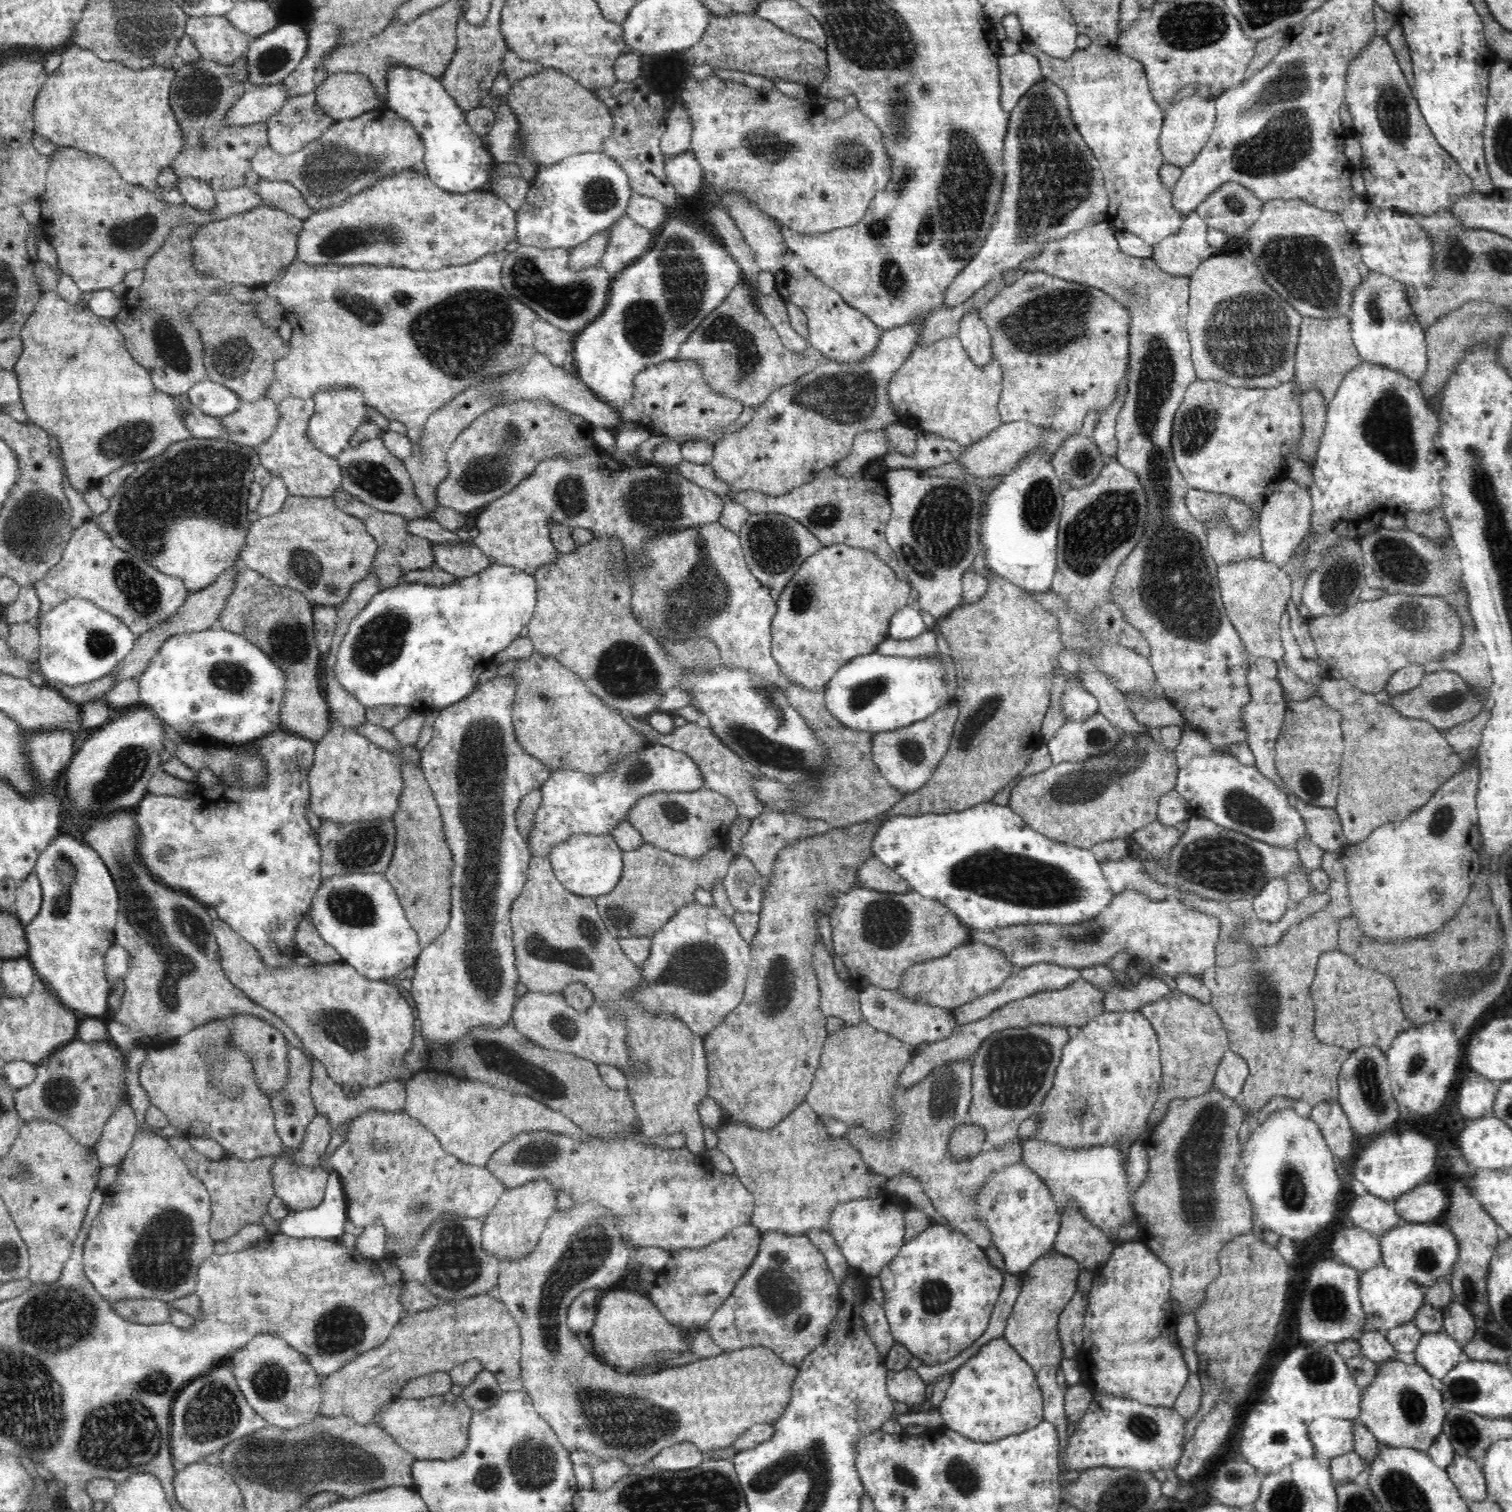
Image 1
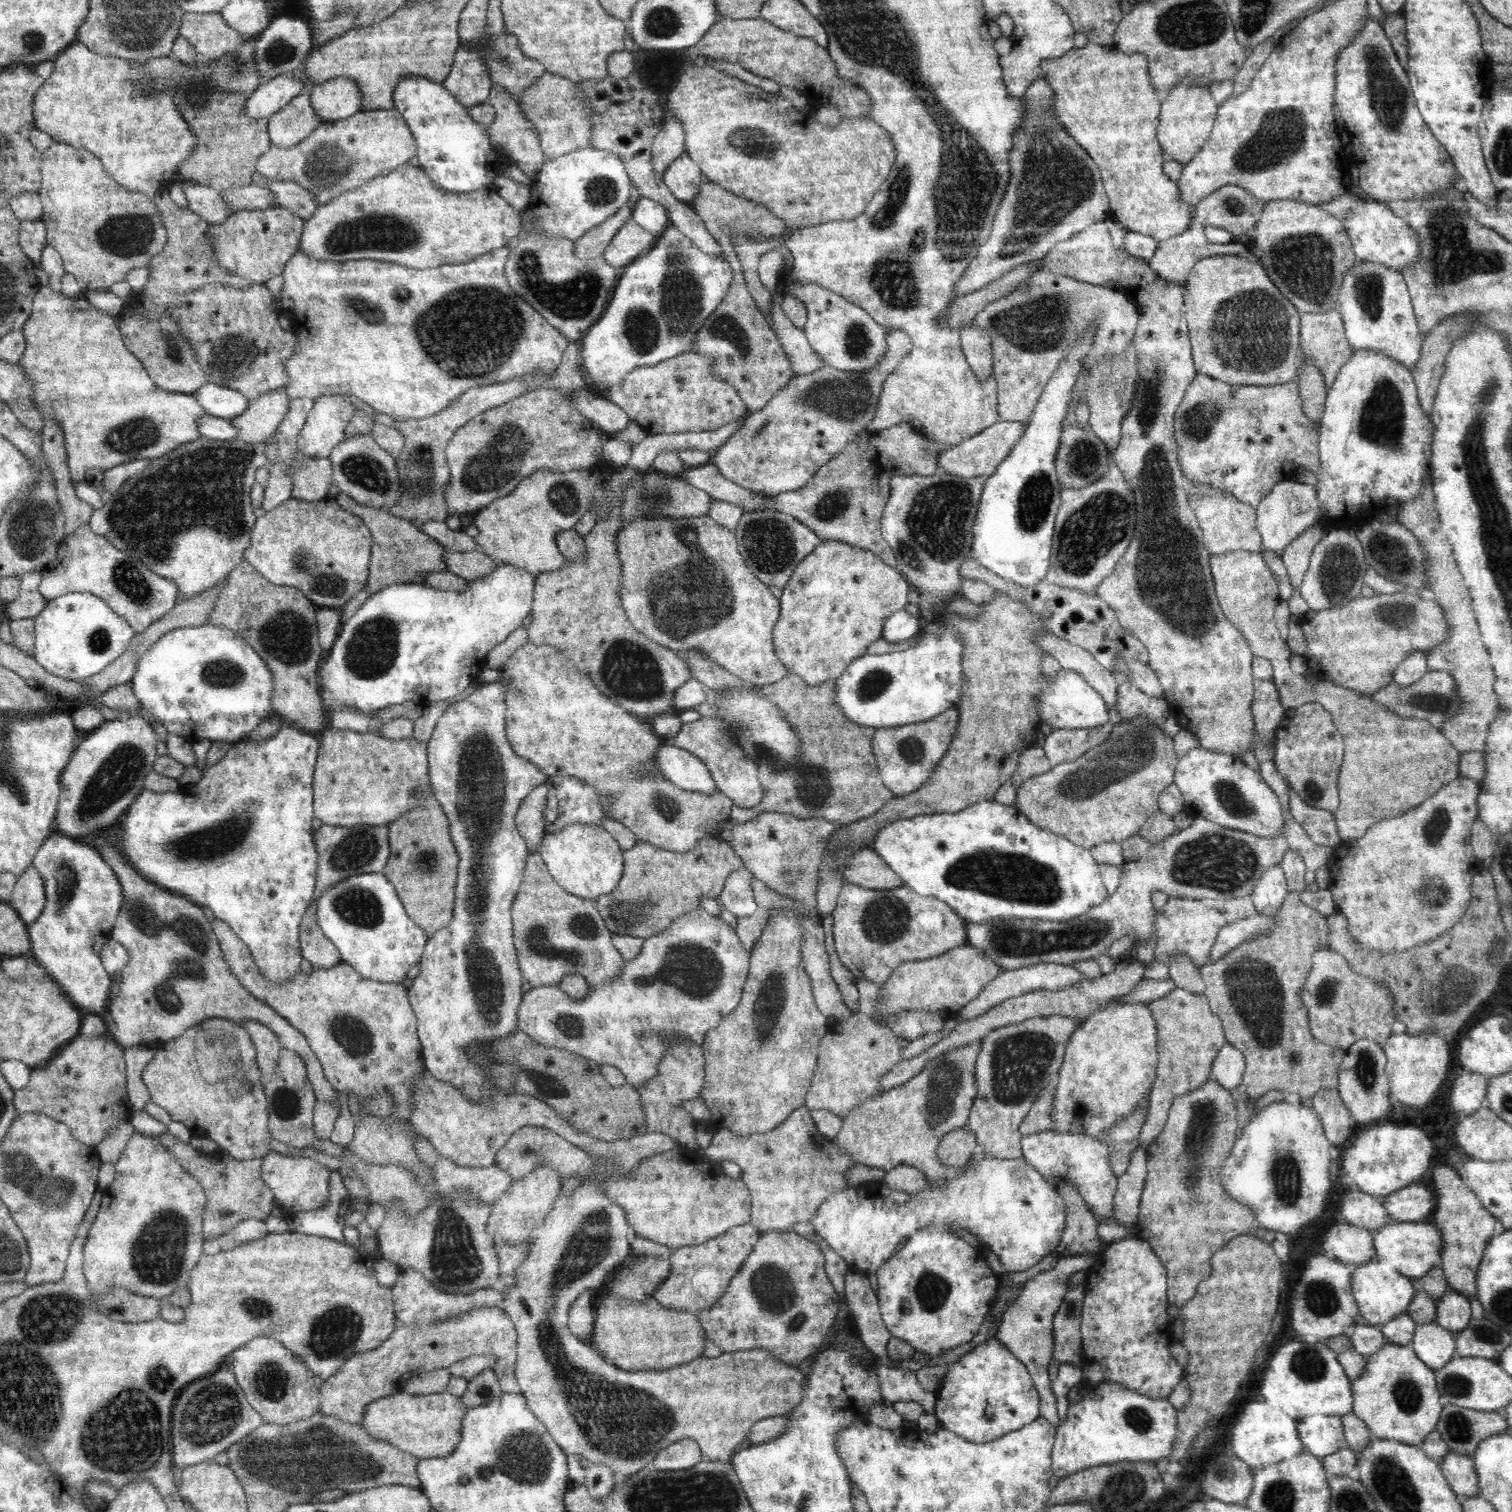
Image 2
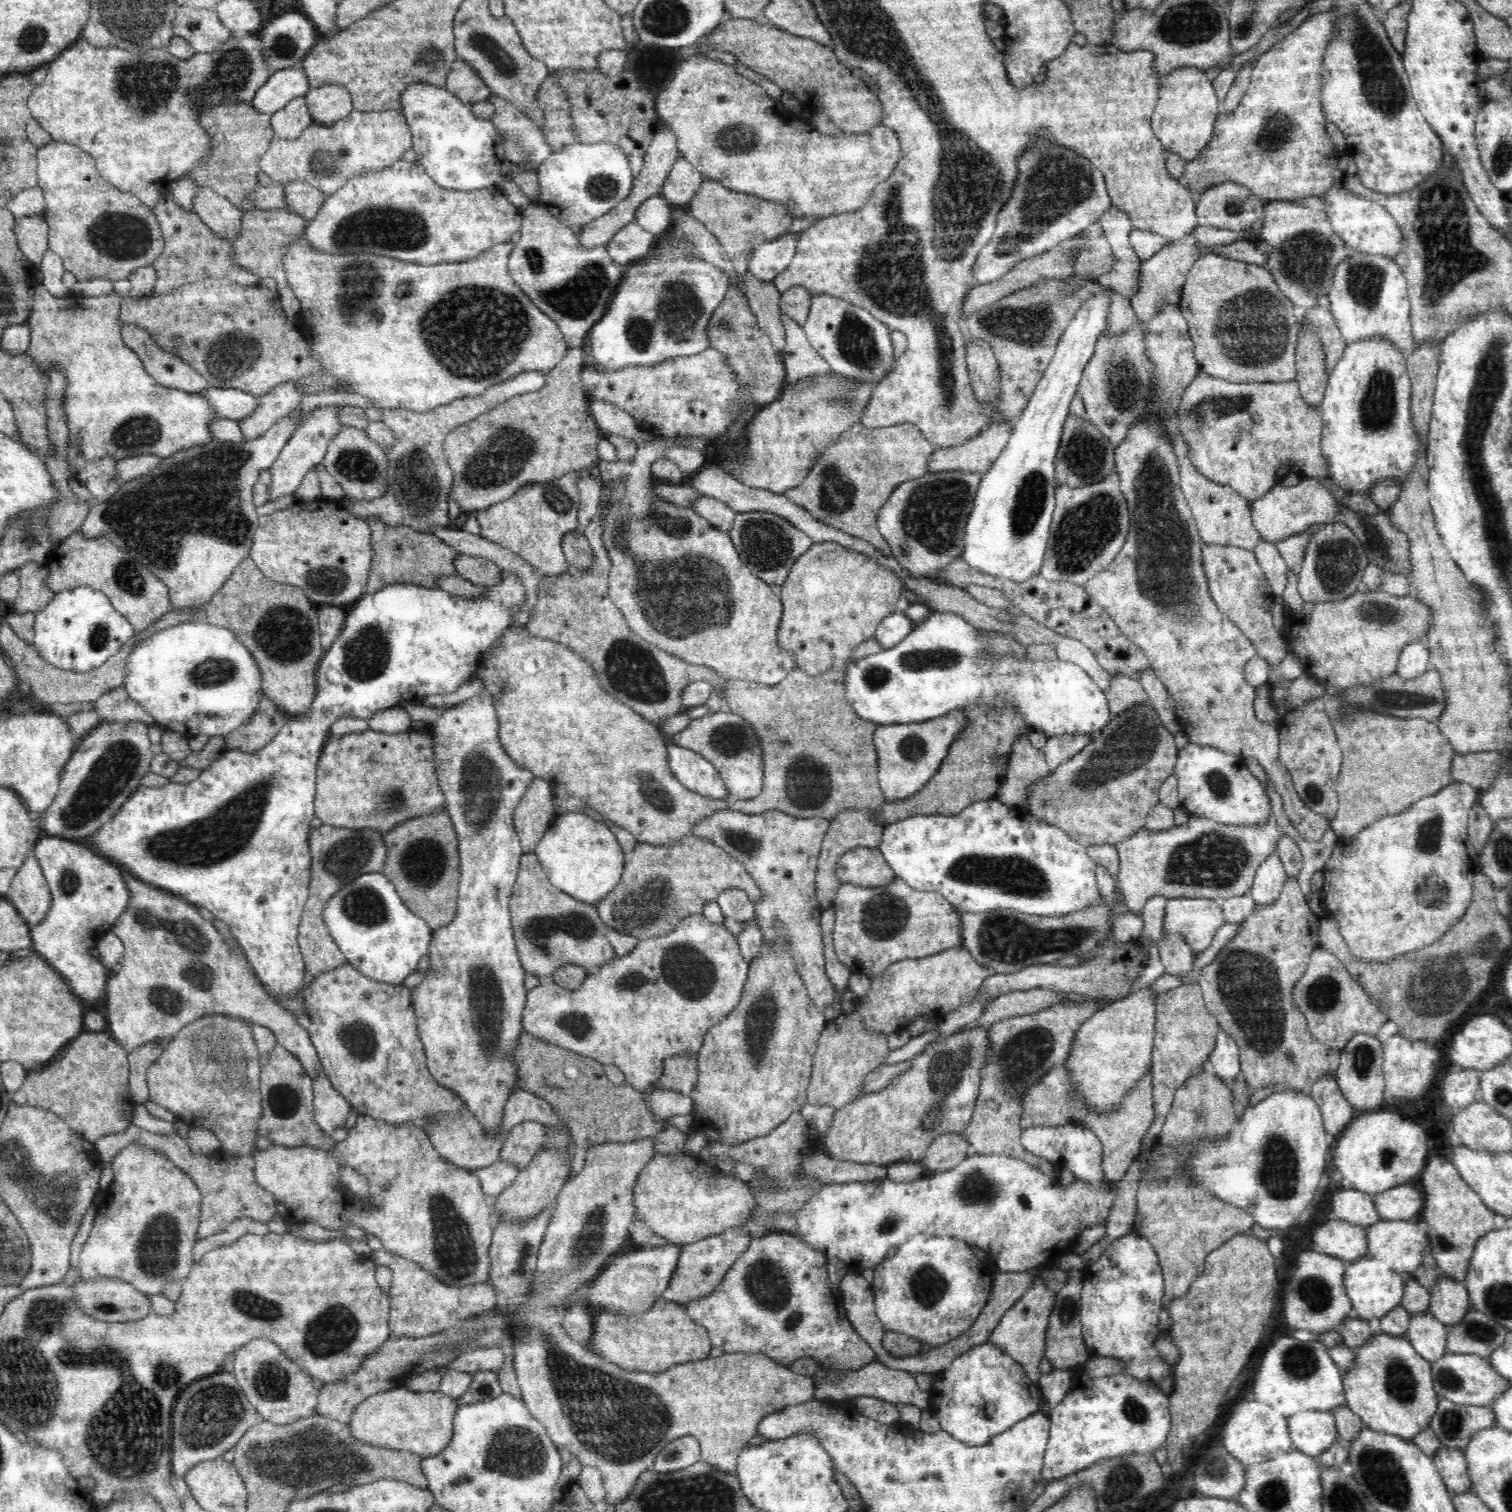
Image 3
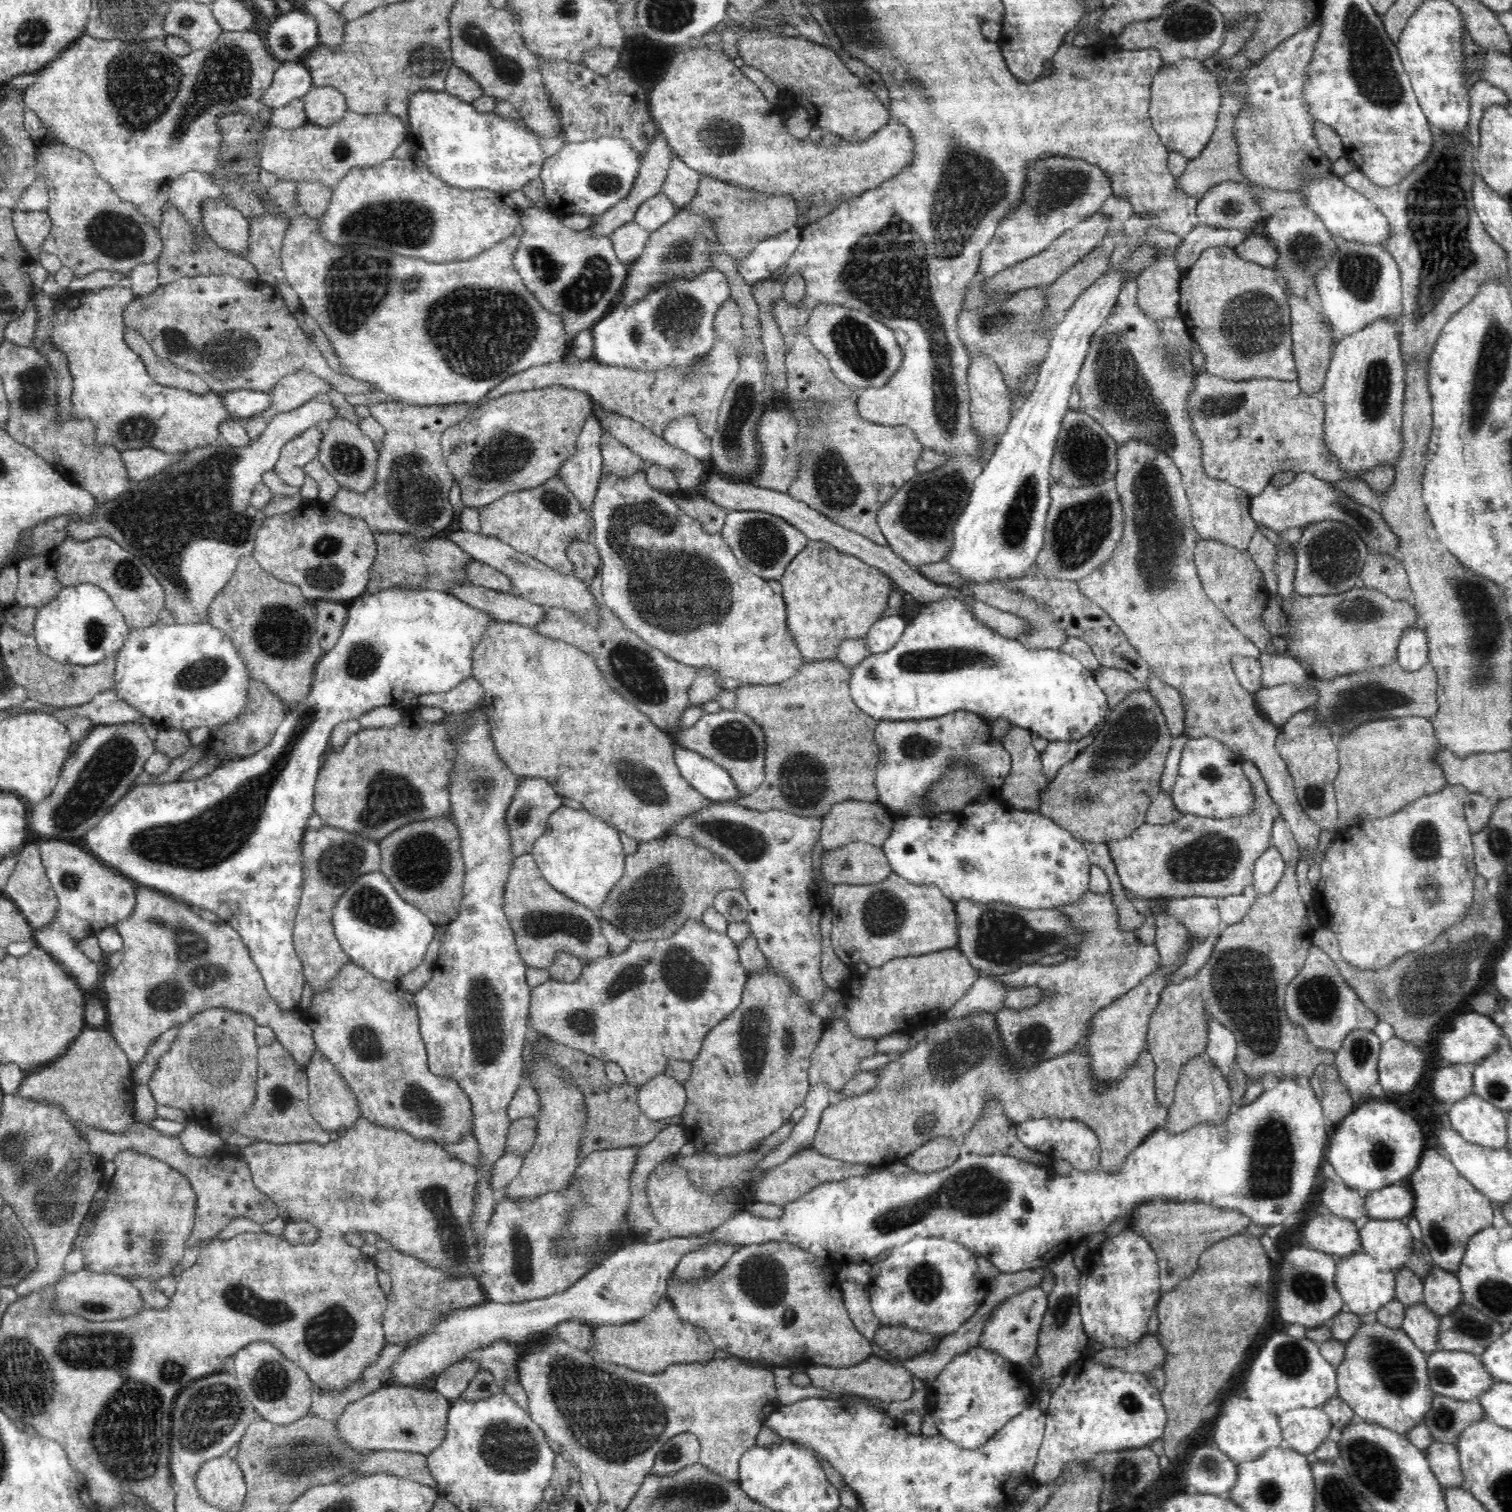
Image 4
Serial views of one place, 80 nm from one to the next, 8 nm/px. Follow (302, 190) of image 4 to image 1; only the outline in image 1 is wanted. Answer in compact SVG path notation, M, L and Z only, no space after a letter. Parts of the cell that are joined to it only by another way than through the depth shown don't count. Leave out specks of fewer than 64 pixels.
M260 179L257 187L253 190L256 190L267 207L287 212L301 221L304 221L313 213L300 191L292 186L292 183Z

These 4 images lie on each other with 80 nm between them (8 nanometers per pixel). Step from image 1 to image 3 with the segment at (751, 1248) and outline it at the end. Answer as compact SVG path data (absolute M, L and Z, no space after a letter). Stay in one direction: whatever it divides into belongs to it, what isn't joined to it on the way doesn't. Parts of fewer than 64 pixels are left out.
M733 1227L727 1229L723 1234L704 1238L704 1240L692 1244L683 1244L676 1270L672 1274L666 1290L661 1294L661 1298L668 1302L684 1305L688 1302L694 1302L696 1298L708 1296L712 1290L716 1290L716 1286L720 1286L720 1282L724 1280L724 1276L732 1268L736 1258L744 1250L748 1250L748 1246L752 1241L752 1236L747 1230Z

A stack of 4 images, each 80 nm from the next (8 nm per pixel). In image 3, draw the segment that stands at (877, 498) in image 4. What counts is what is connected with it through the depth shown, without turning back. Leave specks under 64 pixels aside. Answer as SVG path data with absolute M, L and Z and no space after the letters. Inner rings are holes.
M782 314L781 319L786 337L782 354L786 384L793 385L799 380L820 375L832 376L831 366L814 350L803 327L788 315ZM856 422L836 438L836 444L826 446L816 458L814 466L808 470L804 482L796 488L783 492L796 506L807 510L818 522L841 530L850 536L869 542L884 556L890 556L891 548L888 541L880 534L877 518L882 505L902 482L920 478L928 474L930 456L937 447L933 445L912 423L902 423L887 427L866 427Z

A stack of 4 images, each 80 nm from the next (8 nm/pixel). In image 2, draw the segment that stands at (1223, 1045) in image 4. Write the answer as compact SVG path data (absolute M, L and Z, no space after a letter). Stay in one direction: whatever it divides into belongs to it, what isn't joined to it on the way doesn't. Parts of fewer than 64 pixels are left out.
M1226 1042L1212 1062L1210 1078L1221 1084L1228 1093L1232 1093L1240 1086L1244 1070L1246 1061L1241 1050Z

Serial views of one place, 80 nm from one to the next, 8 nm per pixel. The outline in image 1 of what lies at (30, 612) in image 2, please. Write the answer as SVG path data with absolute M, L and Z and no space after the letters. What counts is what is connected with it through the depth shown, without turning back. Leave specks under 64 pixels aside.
M35 584L22 585L18 598L6 606L6 622L10 624L28 623L38 618L41 600Z

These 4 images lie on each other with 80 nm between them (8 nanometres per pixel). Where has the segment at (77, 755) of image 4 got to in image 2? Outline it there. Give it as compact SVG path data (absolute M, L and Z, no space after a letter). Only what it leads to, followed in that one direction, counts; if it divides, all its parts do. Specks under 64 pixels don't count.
M140 714L105 720L89 732L62 771L53 832L76 838L116 824L144 790L144 780L159 758L157 742L148 718Z

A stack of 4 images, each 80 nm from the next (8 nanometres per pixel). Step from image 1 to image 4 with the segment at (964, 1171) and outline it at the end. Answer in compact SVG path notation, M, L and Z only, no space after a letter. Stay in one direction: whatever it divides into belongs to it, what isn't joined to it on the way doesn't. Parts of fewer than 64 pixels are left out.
M982 1012L962 1020L947 1020L942 1016L928 1024L928 1036L924 1040L918 1042L914 1048L904 1051L894 1062L880 1068L878 1084L873 1090L842 1099L838 1105L831 1105L824 1110L818 1133L814 1142L808 1144L808 1150L816 1150L823 1156L849 1164L888 1168L912 1155L930 1139L950 1137L960 1142L963 1136L968 1136L963 1133L970 1132L978 1118L984 1116L986 1101L992 1097L1001 1102L1005 1116L1016 1124L1035 1119L1072 1119L1084 1123L1099 1138L1099 1166L1106 1172L1120 1172L1128 1156L1134 1153L1142 1141L1155 1130L1164 1128L1169 1108L1158 1105L1156 1101L1156 1065L1149 1049L1145 1049L1138 1062L1130 1066L1126 1074L1114 1084L1099 1084L1097 1080L1092 1082L1088 1056L1084 1054L1085 1048L1079 1046L1062 1056L1048 1058L1038 1066L1016 1068L1011 1062L1000 1060L1000 1050L1004 1051L1005 1046L1001 1036L998 1036L995 1018L996 1013Z

